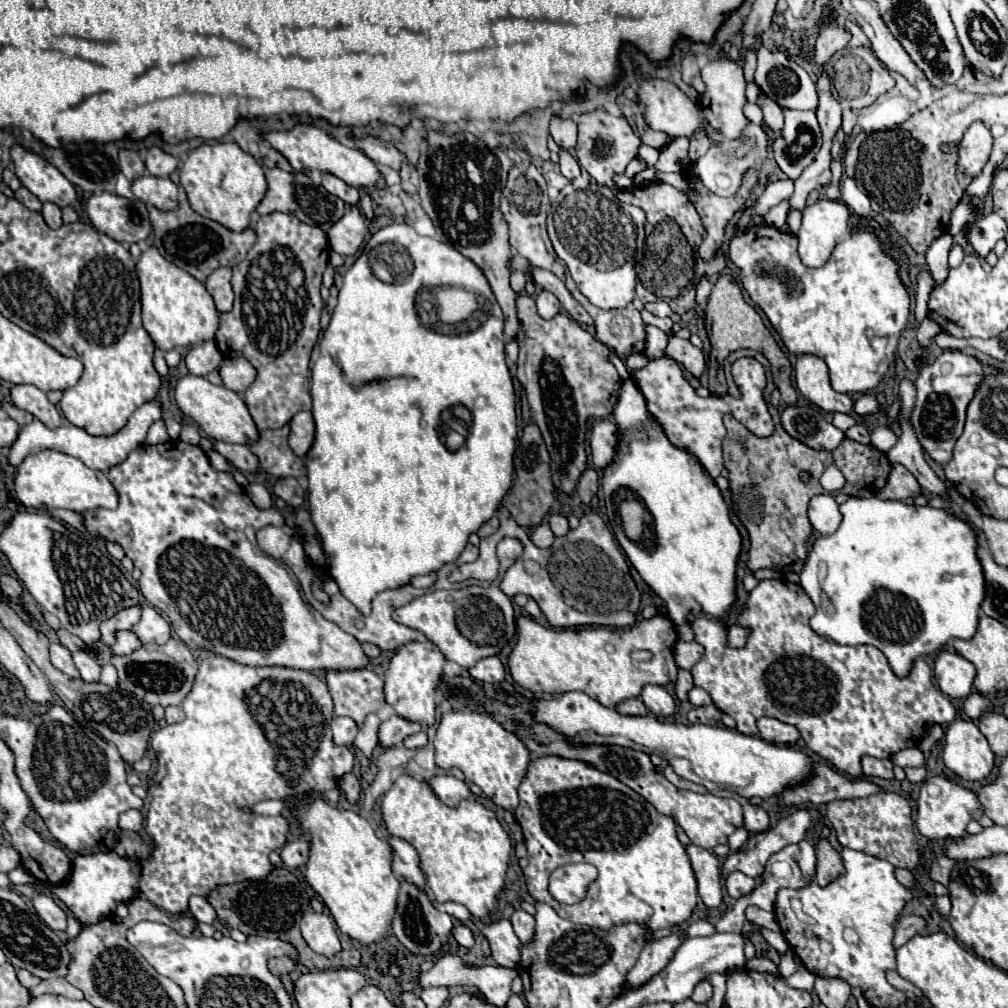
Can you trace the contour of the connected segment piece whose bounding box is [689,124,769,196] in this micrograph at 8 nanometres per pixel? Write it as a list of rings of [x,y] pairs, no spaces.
[[[749,124],[745,128],[745,134],[737,140],[721,140],[721,146],[711,146],[709,152],[699,158],[697,162],[693,162],[689,166],[689,172],[703,182],[705,188],[709,188],[713,194],[717,196],[733,196],[737,192],[737,188],[743,182],[743,174],[747,170],[755,170],[757,168],[757,160],[765,160],[769,152],[769,136],[761,126]]]

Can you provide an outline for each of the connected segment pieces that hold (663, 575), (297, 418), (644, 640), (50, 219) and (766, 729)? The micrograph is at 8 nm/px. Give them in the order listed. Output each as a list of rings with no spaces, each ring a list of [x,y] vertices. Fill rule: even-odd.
[[[633,380],[623,382],[613,416],[619,428],[636,428],[619,432],[617,454],[602,471],[601,486],[606,514],[616,541],[639,576],[667,604],[673,620],[675,604],[681,604],[693,614],[711,614],[713,618],[727,622],[727,646],[743,648],[751,628],[731,622],[733,604],[737,600],[737,560],[743,540],[737,526],[729,518],[729,508],[715,480],[705,472],[693,454],[675,448],[667,440],[661,426],[649,416],[645,396]],[[619,488],[633,490],[653,516],[655,546],[637,546],[625,536],[621,524],[615,520],[617,514],[613,492]]]
[[[299,412],[293,416],[291,434],[289,434],[289,446],[299,458],[305,458],[315,442],[315,422],[311,412]]]
[[[519,616],[517,618],[517,644],[509,654],[507,666],[511,672],[511,678],[527,690],[533,692],[543,692],[543,694],[561,694],[561,692],[569,692],[569,690],[581,690],[585,692],[589,698],[597,700],[599,704],[607,706],[607,708],[615,708],[619,702],[639,696],[641,688],[645,684],[671,684],[677,678],[677,666],[673,662],[673,646],[677,642],[677,634],[675,634],[675,624],[665,616],[655,616],[651,620],[643,620],[633,628],[627,630],[609,630],[609,628],[581,628],[581,630],[555,630],[555,628],[545,628],[541,624],[537,624],[535,620],[527,618],[527,616]],[[633,650],[649,650],[653,654],[651,660],[643,662],[643,664],[633,664],[631,660],[631,652]]]
[[[45,202],[45,204],[43,204],[41,214],[43,214],[45,222],[49,224],[49,228],[53,228],[53,230],[57,230],[57,228],[63,224],[63,222],[61,222],[61,208],[59,208],[59,206],[53,206],[51,202]]]
[[[763,716],[757,720],[759,734],[763,740],[773,742],[773,744],[795,744],[799,740],[799,730],[791,724],[785,724],[777,718]]]

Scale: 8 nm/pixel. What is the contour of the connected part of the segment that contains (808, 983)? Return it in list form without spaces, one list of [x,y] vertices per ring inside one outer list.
[[[801,966],[793,976],[787,978],[787,984],[793,986],[793,988],[801,988],[801,990],[813,990],[813,980],[815,980],[815,974],[811,974],[805,966]]]

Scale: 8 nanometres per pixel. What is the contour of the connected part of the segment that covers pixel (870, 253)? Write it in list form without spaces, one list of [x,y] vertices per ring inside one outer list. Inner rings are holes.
[[[761,224],[761,226],[753,226],[753,228],[747,228],[745,232],[739,232],[737,236],[731,238],[729,242],[729,260],[741,270],[741,284],[743,284],[743,290],[749,294],[749,298],[765,312],[765,316],[769,318],[771,326],[779,332],[785,348],[791,352],[791,354],[815,354],[819,356],[821,360],[825,360],[825,364],[829,366],[829,378],[831,378],[831,386],[833,390],[837,392],[867,392],[871,388],[875,388],[883,374],[889,370],[889,364],[893,362],[893,356],[895,356],[895,348],[897,348],[897,342],[899,342],[899,336],[903,332],[903,328],[907,326],[907,320],[909,320],[909,304],[911,304],[911,298],[909,298],[909,292],[907,288],[903,286],[901,282],[901,276],[899,276],[899,262],[885,250],[885,246],[881,244],[879,236],[875,232],[869,232],[869,230],[859,230],[859,232],[853,232],[849,238],[845,238],[841,244],[837,244],[831,260],[821,266],[821,268],[809,268],[801,262],[799,258],[799,252],[797,252],[797,244],[795,244],[795,234],[789,234],[789,232],[783,232],[783,230],[777,230],[775,226],[769,226],[769,224]]]

